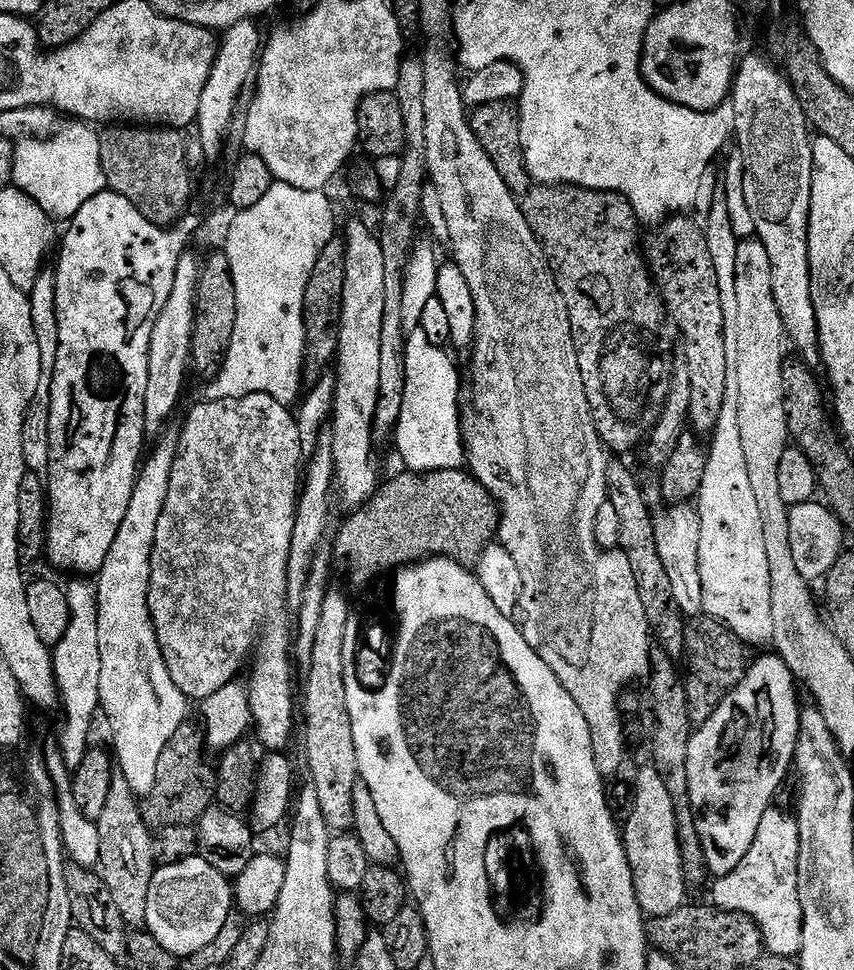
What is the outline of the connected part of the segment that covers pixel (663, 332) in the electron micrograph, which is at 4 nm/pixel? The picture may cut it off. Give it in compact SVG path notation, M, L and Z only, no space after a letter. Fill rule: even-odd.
M503 102L482 105L471 113L470 119L472 121L472 129L478 138L478 142L482 146L482 150L486 150L486 154L490 154L494 166L498 166L498 174L502 174L506 186L510 186L510 190L514 194L514 198L518 202L518 206L522 210L526 222L530 222L530 230L534 230L534 234L540 240L540 245L544 247L548 265L552 267L552 272L556 275L556 284L560 288L560 293L566 302L568 313L570 314L570 326L572 327L574 346L578 354L578 370L582 370L582 386L586 386L586 402L590 402L590 414L594 418L594 426L598 430L600 441L602 441L605 449L607 449L609 453L624 454L620 452L632 452L640 443L643 445L645 441L649 439L649 433L655 427L659 416L663 412L663 406L667 400L668 391L671 388L672 358L674 351L674 344L672 344L674 332L670 327L668 309L665 308L664 300L661 298L660 293L656 291L652 274L648 271L648 261L645 253L642 251L642 236L640 240L642 224L640 220L637 219L634 206L630 204L627 198L620 196L618 193L598 192L594 189L578 187L539 184L536 183L535 180L532 180L524 165L524 151L522 150L522 138L520 137L520 113L511 103ZM623 324L624 336L612 336Z

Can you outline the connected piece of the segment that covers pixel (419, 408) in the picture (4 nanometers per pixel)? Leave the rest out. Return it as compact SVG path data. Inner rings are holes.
M420 327L411 329L407 337L407 350L406 354L404 355L406 358L406 389L402 400L401 417L398 420L398 426L395 428L392 435L393 441L396 440L398 454L405 464L403 467L407 471L411 472L432 472L463 469L467 461L467 451L464 446L462 416L460 420L460 374L453 360L448 354L449 351L432 344L426 333Z

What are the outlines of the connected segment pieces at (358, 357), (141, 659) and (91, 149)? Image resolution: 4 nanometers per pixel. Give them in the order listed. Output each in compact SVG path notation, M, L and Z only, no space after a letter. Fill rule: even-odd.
M352 220L343 225L342 239L346 246L346 282L342 285L342 326L340 341L334 361L336 389L330 417L332 433L332 453L336 463L336 484L338 496L344 499L346 509L355 510L367 503L378 487L376 464L372 461L374 445L374 414L378 408L378 381L382 366L382 314L386 314L386 265L382 259L382 246L379 235L372 232L360 220Z
M165 431L160 442L152 457L149 460L147 457L139 469L136 485L130 494L130 506L126 506L126 518L122 518L118 538L114 538L114 546L110 546L108 563L100 567L98 579L95 581L98 602L98 650L102 650L100 707L102 716L108 719L108 728L112 731L112 744L116 747L116 760L120 763L119 775L124 776L126 782L130 782L130 790L134 790L137 798L146 797L150 790L154 790L158 758L162 758L166 742L174 738L174 730L178 730L178 726L186 722L187 716L184 715L190 707L188 697L182 694L182 690L178 690L178 686L174 686L174 678L170 678L170 670L166 670L166 662L162 658L158 634L154 630L148 605L154 534L158 530L158 518L162 518L162 506L166 506L166 490L170 490L170 470L174 470L174 458L180 445L179 431Z
M68 122L68 125L53 131L47 138L25 138L15 145L12 154L12 184L22 189L53 221L73 220L98 193L105 191L106 181L100 157L100 132L84 122Z

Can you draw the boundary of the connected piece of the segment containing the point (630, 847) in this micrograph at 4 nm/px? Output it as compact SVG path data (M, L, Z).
M641 767L635 786L634 814L622 824L622 835L640 909L648 918L674 914L674 910L684 907L690 891L682 862L676 800L670 798L662 774L654 767Z

